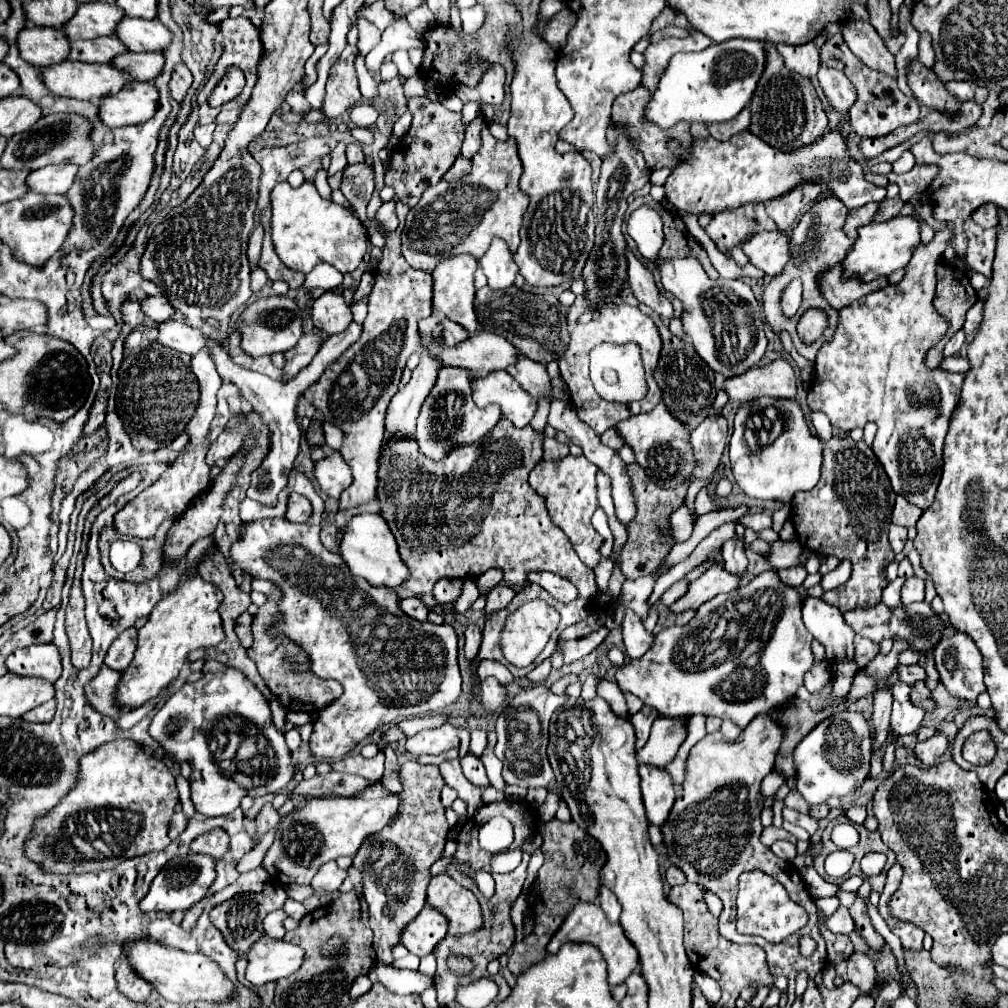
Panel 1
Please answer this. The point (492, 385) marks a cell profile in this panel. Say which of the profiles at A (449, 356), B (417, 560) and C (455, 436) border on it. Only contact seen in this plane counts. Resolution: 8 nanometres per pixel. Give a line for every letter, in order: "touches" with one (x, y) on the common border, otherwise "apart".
A: touches (491, 372)
B: touches (513, 423)
C: touches (477, 404)

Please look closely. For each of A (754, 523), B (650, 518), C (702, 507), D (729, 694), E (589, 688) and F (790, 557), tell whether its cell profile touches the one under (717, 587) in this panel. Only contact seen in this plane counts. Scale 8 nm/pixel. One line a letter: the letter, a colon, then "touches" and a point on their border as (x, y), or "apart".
A: apart
B: apart
C: apart
D: touches (715, 596)
E: apart
F: apart

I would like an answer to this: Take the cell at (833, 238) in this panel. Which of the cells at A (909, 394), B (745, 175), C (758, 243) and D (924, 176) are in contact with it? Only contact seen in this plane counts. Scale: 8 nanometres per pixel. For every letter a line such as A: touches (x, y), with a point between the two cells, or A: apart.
A: touches (829, 339)
B: touches (839, 200)
C: touches (787, 261)
D: apart

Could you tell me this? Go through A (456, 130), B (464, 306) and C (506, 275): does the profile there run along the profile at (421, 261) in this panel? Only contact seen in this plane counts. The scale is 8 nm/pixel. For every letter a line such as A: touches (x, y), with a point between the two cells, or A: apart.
A: touches (423, 192)
B: touches (454, 255)
C: touches (500, 239)

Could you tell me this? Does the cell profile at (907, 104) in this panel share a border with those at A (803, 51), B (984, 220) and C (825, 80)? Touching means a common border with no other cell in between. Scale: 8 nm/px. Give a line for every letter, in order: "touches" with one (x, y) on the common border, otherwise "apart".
A: touches (819, 50)
B: apart
C: touches (847, 78)

